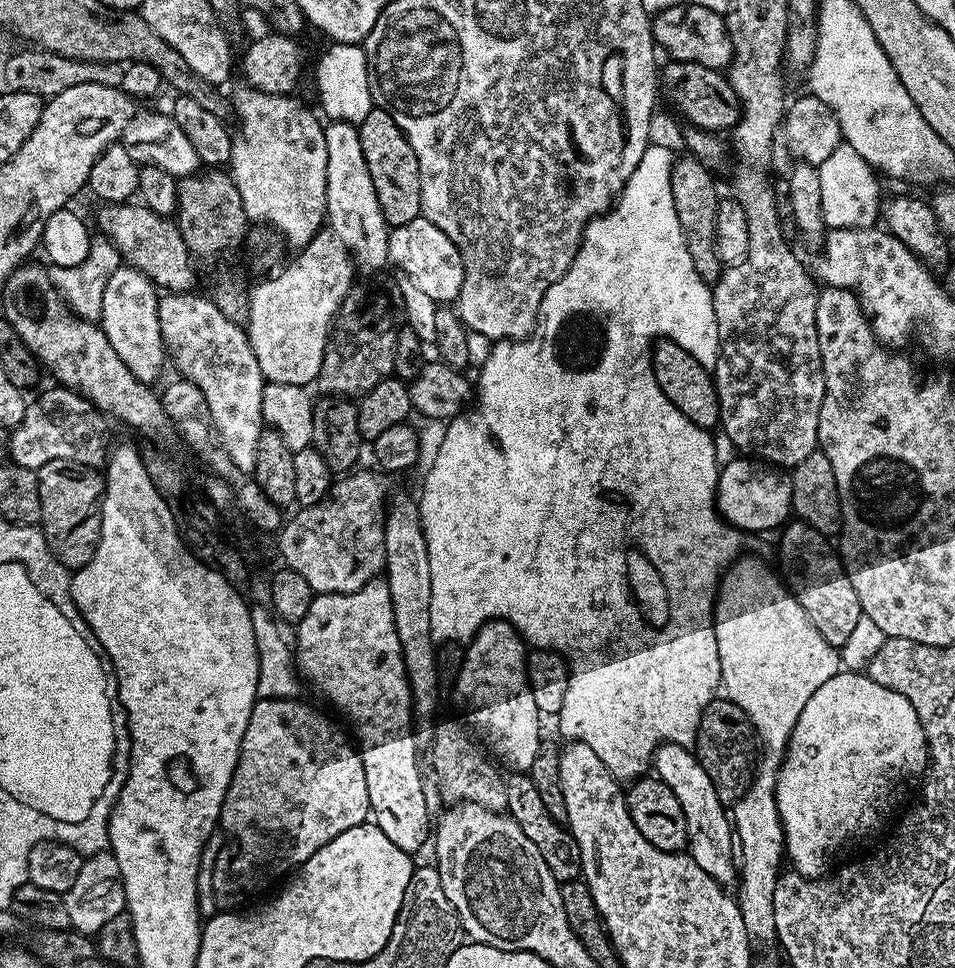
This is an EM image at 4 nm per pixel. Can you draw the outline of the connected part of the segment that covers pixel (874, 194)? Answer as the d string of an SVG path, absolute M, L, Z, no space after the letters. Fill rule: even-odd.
M841 142L830 158L819 161L818 169L822 186L822 214L829 229L871 228L881 219L881 181L876 169L868 165L866 158L862 158L854 146Z

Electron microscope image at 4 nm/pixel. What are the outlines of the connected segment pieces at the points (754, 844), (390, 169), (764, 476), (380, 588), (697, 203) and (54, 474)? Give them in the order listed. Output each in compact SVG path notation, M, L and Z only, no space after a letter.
M741 558L720 577L720 586L716 589L716 606L712 614L714 634L718 638L718 662L720 663L720 682L722 692L743 710L751 731L760 739L760 748L764 757L759 757L754 768L752 785L740 801L731 809L730 819L734 825L734 836L738 841L738 903L740 913L746 922L749 937L757 945L765 944L768 948L776 948L776 927L774 926L774 886L778 882L782 865L786 860L784 847L784 827L778 814L776 801L776 779L780 773L780 765L792 736L794 726L800 722L802 710L806 710L806 702L814 698L814 690L822 686L822 682L830 682L842 666L847 671L863 671L882 648L887 636L879 629L869 616L860 615L853 633L840 649L826 642L822 634L818 634L818 626L810 622L806 610L798 606L794 594L775 571L771 572L760 560Z
M375 106L358 127L362 154L366 154L366 170L370 170L370 182L374 182L374 194L378 194L378 206L382 206L384 221L392 228L397 228L417 219L421 215L420 171L418 158L404 131L386 110Z
M756 458L740 459L744 460L732 460L720 470L716 507L721 517L745 534L779 529L793 515L791 479L779 467L767 462Z
M377 578L366 582L366 586L362 586L357 592L313 595L310 610L306 610L306 618L300 620L295 632L294 659L299 675L305 681L312 680L313 686L352 723L352 728L356 731L355 743L366 770L370 812L375 827L380 828L382 834L386 834L386 838L390 838L390 842L398 846L398 850L416 854L430 840L428 796L424 793L424 780L420 777L420 764L416 761L416 740L412 737L412 691L404 669L398 630L394 626L394 610L387 579Z
M687 154L681 155L672 166L670 174L670 190L674 194L674 214L678 214L678 226L682 226L682 234L686 238L686 246L690 258L694 262L694 270L709 286L720 278L722 265L716 252L716 212L720 208L721 193L716 193L716 180L713 173L702 162Z
M74 460L47 462L35 471L40 480L42 529L48 549L63 568L75 570L94 558L100 541L100 501L104 499L105 477L95 468L80 465Z

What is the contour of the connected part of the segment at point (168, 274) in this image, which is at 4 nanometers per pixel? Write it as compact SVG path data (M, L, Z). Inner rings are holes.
M140 202L104 204L100 212L100 228L112 241L120 259L127 267L137 268L157 289L173 292L191 292L197 286L192 269L194 257L182 238L179 227L171 219L160 216Z

